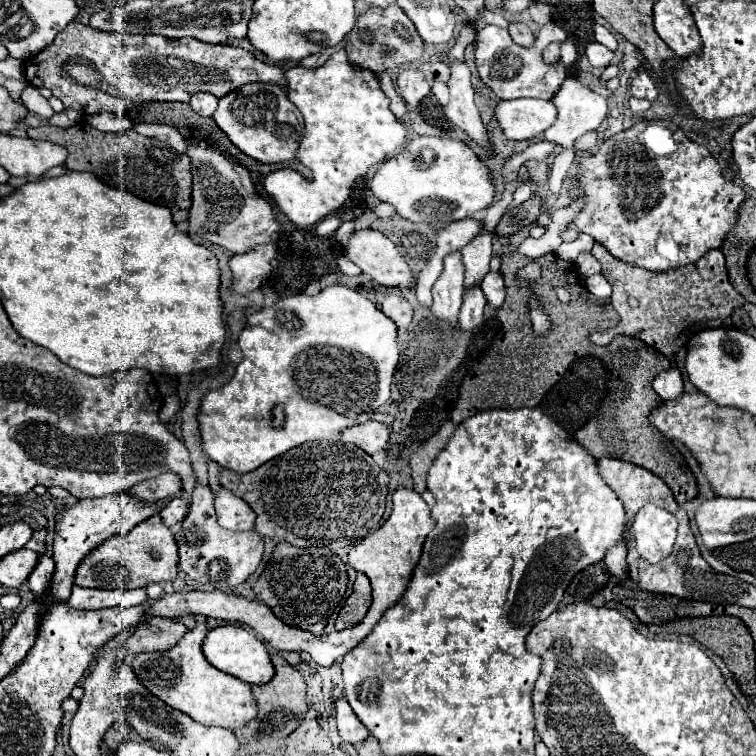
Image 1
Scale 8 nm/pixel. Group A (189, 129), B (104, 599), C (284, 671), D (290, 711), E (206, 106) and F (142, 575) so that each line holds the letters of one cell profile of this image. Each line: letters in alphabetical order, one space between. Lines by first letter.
A
B
C D
E
F

